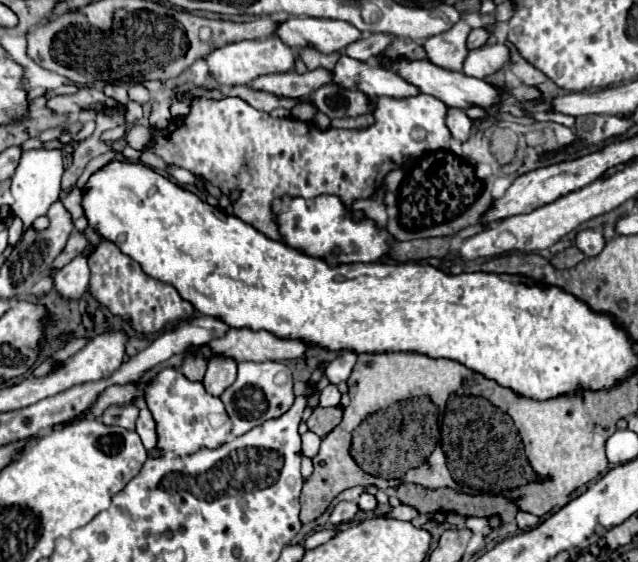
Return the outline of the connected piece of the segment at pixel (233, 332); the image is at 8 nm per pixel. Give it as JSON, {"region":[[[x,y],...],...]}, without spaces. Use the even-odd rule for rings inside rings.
{"region":[[[230,328],[224,338],[214,338],[206,346],[212,350],[212,356],[226,356],[236,362],[290,360],[306,352],[300,340],[282,340],[266,330],[254,332],[248,328]]]}

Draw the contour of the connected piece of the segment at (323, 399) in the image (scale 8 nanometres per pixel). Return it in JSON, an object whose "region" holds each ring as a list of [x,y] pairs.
{"region":[[[328,384],[319,394],[319,406],[336,407],[340,404],[340,396],[342,394],[338,392],[338,388],[334,384]]]}

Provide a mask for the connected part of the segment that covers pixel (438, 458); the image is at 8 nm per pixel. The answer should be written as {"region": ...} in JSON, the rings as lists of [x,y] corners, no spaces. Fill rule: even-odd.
{"region":[[[440,446],[434,448],[434,452],[426,458],[426,462],[422,462],[418,468],[410,468],[404,476],[394,478],[392,486],[398,486],[400,482],[414,482],[414,484],[422,484],[426,488],[452,488],[456,486],[448,466],[446,466],[446,458]]]}

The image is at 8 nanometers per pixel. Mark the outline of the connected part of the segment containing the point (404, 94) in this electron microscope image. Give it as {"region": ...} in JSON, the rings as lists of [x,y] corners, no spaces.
{"region":[[[340,56],[336,68],[334,68],[334,82],[342,88],[356,88],[364,94],[368,94],[370,98],[380,98],[380,96],[388,96],[388,98],[410,98],[420,94],[420,90],[416,86],[412,86],[408,80],[400,78],[400,74],[392,72],[392,70],[384,70],[376,64],[368,64],[368,62],[356,62],[348,56]]]}

